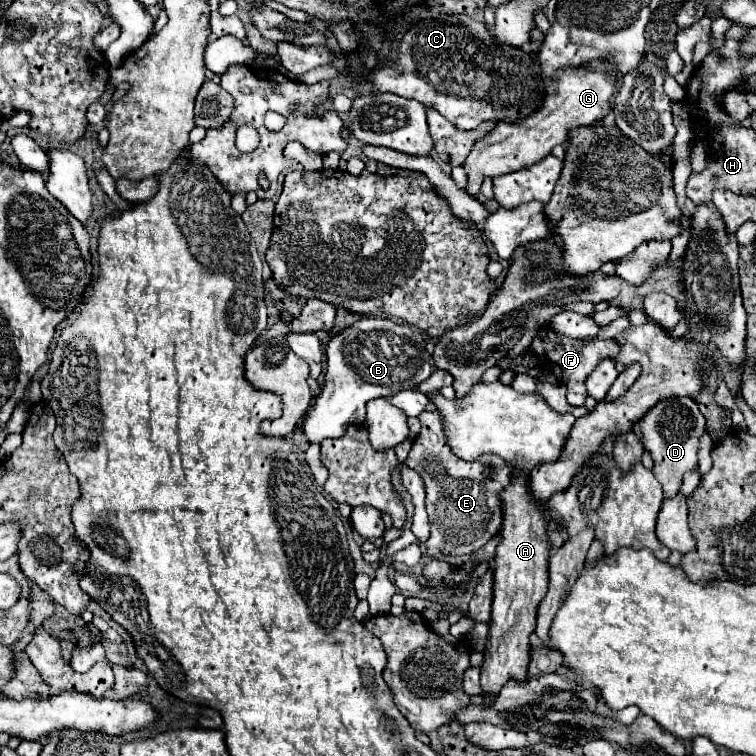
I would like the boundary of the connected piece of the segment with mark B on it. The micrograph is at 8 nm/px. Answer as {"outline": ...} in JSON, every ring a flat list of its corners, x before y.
{"outline":[[362,318,342,330,328,342,328,370,320,394,312,400,300,430,308,442,340,438,350,424,362,424,366,402,372,398,390,398,400,390,416,388,426,380,434,366,426,352,426,336,408,324,396,324,390,318]]}

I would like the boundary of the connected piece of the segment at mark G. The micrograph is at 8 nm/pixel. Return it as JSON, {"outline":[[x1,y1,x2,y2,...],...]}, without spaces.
{"outline":[[596,62,582,68,562,68,552,78,546,80,546,100,532,116,520,122,498,122,486,138,478,140,472,154,464,162,464,170,468,176,466,192,478,196,482,180,488,176,502,176,526,168,542,156,548,156,554,146,564,144,570,146,570,132,576,128,592,126,600,122,608,112,614,96,616,68,612,62]]}

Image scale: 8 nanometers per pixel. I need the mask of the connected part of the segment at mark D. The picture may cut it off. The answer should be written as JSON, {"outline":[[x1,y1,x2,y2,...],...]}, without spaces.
{"outline":[[670,398,658,402,638,424,632,428,634,434,642,440,646,452,650,452,654,460,654,476,662,484,664,496,674,498,680,492,682,480,686,472,698,468,698,450,700,450,700,436,706,432,706,418,698,410,692,398]]}

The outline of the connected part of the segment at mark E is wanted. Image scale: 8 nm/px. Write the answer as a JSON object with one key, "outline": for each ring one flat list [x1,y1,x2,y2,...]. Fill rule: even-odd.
{"outline":[[422,412,422,430,416,436,408,458,402,466,416,470,426,486,426,508,430,518,430,538,420,542,424,556,452,554,462,556,480,550,502,526,502,502,500,494,504,486,510,486,512,466,495,454,486,453,474,462,462,462,446,442,446,432,442,430,442,416,436,412],[492,466,496,470,494,480,486,480,484,468]]}

